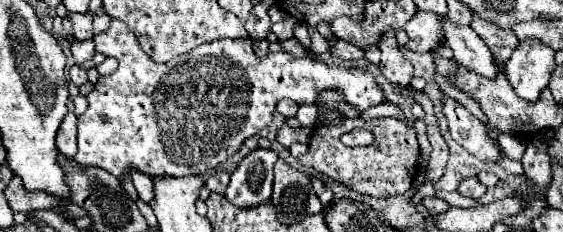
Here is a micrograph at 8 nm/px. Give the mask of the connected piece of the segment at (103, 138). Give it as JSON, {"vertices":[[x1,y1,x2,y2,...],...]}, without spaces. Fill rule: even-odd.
{"vertices":[[112,20,108,32,94,36,94,44,96,52,116,58,118,68,108,76,100,76,98,84,88,94,88,110,78,118,78,154,74,156,74,162,78,168,102,168,114,174,120,182,132,170,138,170,150,178,180,178,204,174,206,170,216,168,236,154,246,138,258,134,272,122,272,114,280,98,292,98,300,106,316,104,320,90,336,88,360,112,384,100,384,92,378,88,370,72,360,68,328,66,309,57,294,58,280,48,280,42,270,44,270,54,266,58,258,58,252,50,250,38,222,38,172,58,172,62,160,64,144,54,136,36,124,22],[100,114,104,114,108,122,100,120]]}

